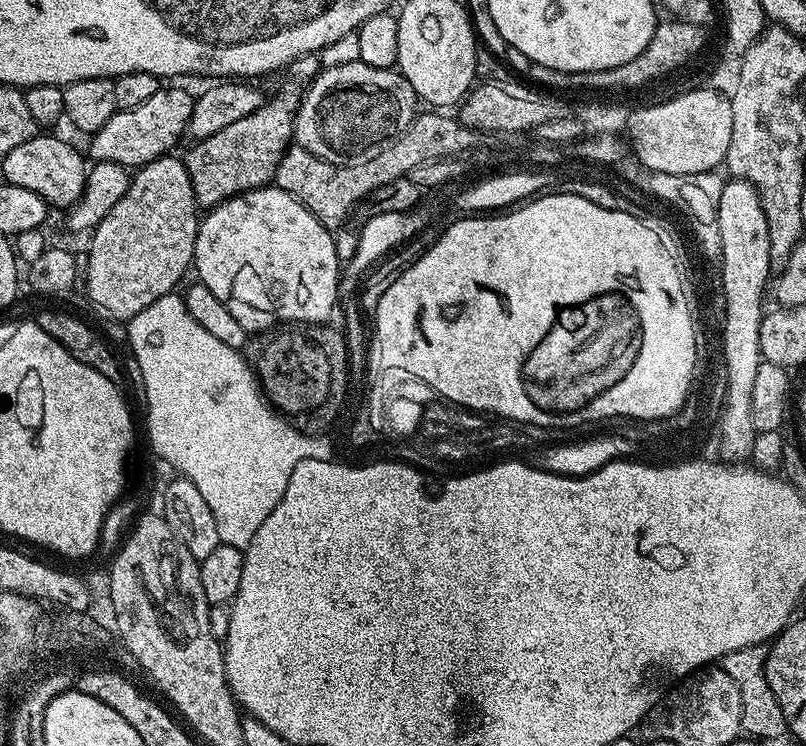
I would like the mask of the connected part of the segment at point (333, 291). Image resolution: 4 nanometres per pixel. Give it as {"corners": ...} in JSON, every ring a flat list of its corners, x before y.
{"corners":[[265,186,255,188,252,191,244,191,241,194,225,200,223,203,216,205,211,211,199,221,199,228,196,236,196,250,194,259,194,272,196,270,199,283,206,286,222,302,227,310,238,318,238,326,242,326,250,334,259,334,265,330,271,330,281,322,303,322,305,324,323,324,329,318,332,308,337,307,337,288,342,271,342,262,336,257,336,242,333,233,310,214,296,199,290,194,286,194,281,188,275,186]]}

